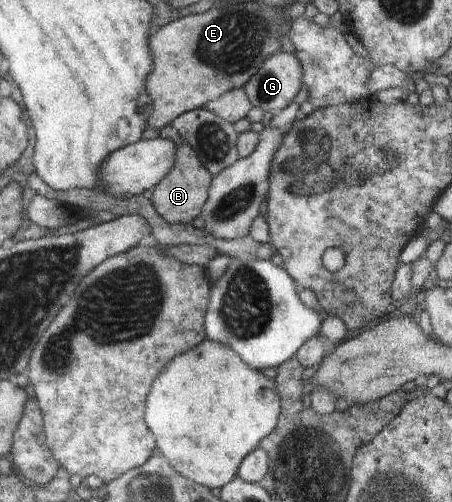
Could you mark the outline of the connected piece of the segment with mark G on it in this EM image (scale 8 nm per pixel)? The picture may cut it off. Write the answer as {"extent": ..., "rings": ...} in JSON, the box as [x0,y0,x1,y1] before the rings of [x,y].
{"extent":[244,50,302,113],"rings":[[[277,50],[244,87],[250,103],[266,113],[284,109],[302,86],[298,58],[290,52]]]}

